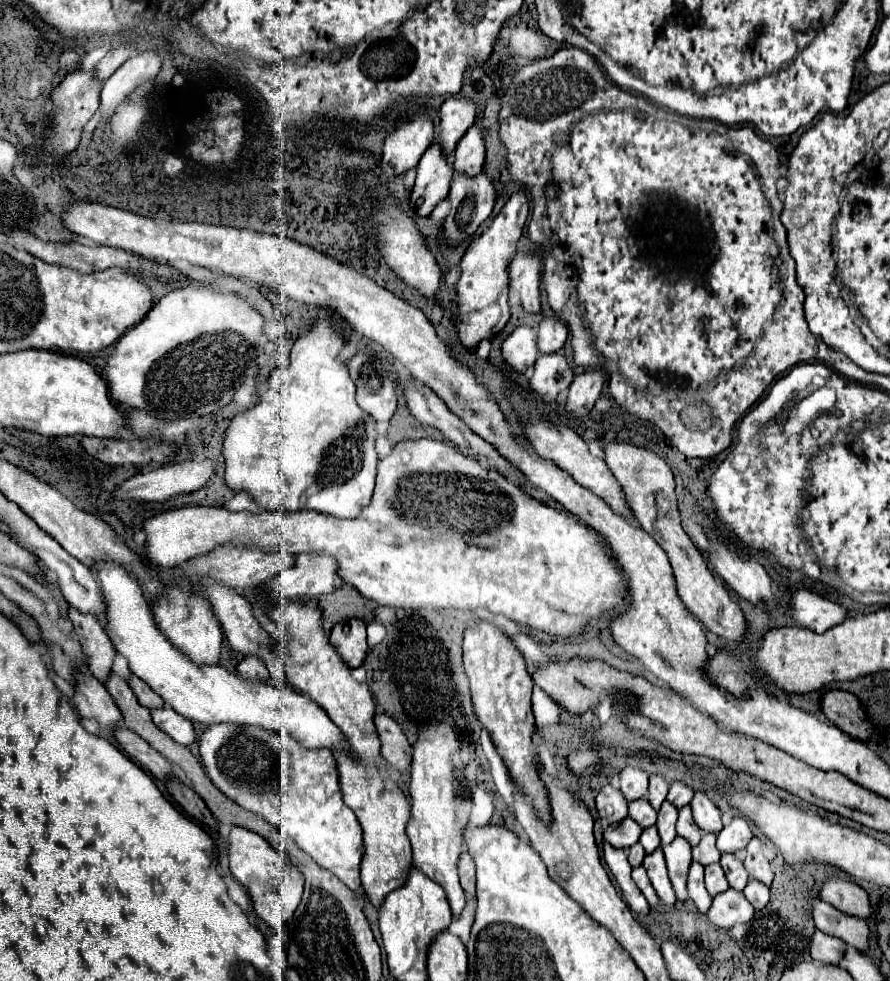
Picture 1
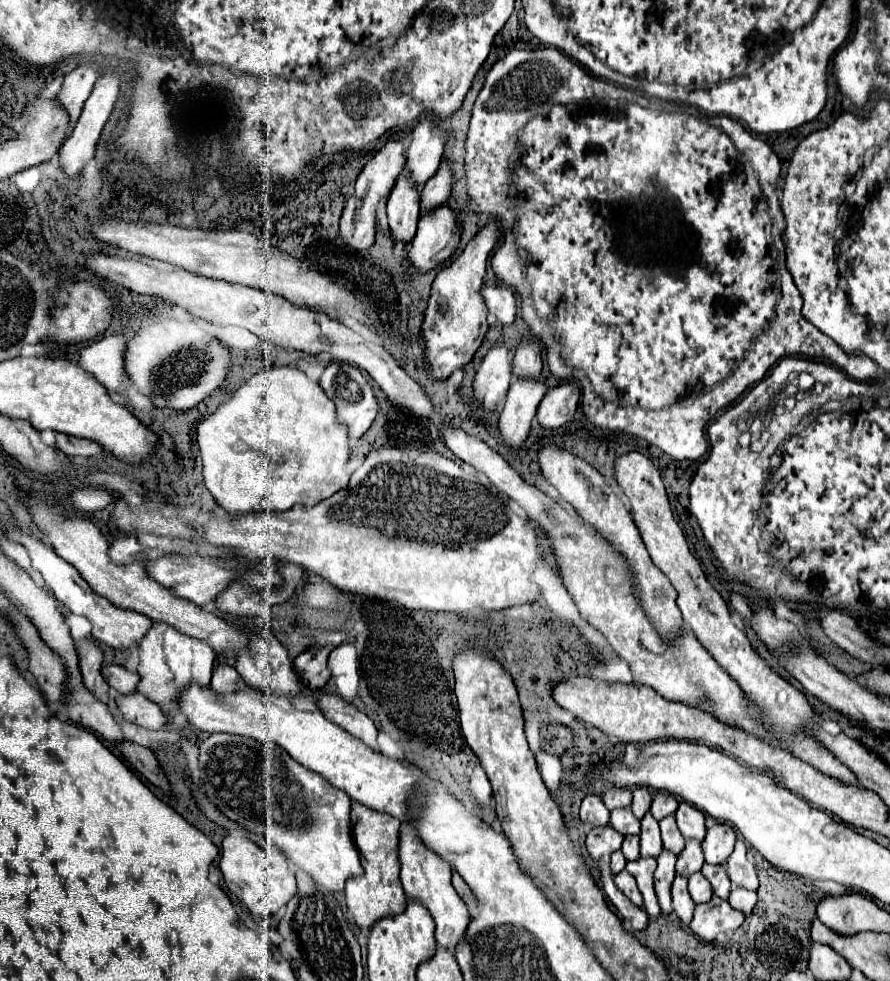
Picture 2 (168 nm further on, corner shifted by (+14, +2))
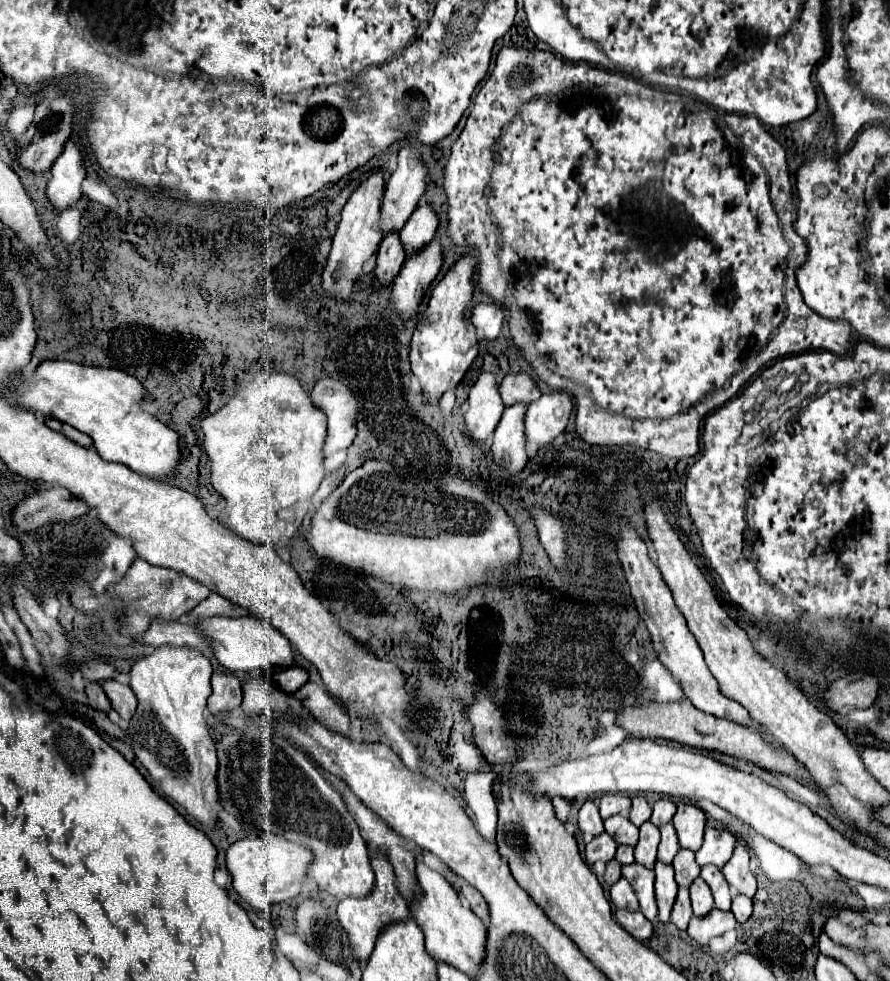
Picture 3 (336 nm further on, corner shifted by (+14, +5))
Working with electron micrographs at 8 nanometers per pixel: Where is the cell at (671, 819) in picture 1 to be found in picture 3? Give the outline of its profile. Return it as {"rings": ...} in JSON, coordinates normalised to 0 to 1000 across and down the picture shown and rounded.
{"rings":[[[725,838],[720,842],[720,852],[713,862],[713,877],[727,885],[734,885],[738,877],[738,862],[740,862],[740,844],[734,838]]]}

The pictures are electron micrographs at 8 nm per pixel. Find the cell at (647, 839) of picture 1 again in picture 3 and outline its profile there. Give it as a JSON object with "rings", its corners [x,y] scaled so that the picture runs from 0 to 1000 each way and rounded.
{"rings":[[[693,862],[693,871],[691,871],[691,877],[696,877],[698,881],[711,881],[713,879],[713,873],[711,873],[711,862]]]}

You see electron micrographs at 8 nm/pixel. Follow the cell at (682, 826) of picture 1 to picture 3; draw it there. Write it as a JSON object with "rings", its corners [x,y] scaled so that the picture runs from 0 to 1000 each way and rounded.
{"rings":[[[752,838],[752,840],[747,840],[747,842],[743,842],[743,860],[740,860],[740,871],[738,871],[738,875],[743,877],[743,879],[756,879],[756,875],[758,875],[758,871],[763,869],[763,854],[761,854],[761,848],[756,846],[756,840]]]}

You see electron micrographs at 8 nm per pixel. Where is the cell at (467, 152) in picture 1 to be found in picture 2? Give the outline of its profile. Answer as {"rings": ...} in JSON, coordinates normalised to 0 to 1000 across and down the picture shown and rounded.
{"rings":[[[498,164],[493,174],[473,193],[473,205],[471,205],[473,217],[500,209],[500,205],[504,203],[504,195],[507,195],[507,174],[504,166]]]}

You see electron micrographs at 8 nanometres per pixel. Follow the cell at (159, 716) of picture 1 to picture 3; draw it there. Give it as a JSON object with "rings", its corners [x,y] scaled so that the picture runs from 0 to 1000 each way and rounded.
{"rings":[[[122,693],[122,695],[116,695],[113,697],[118,707],[122,707],[122,714],[127,718],[127,724],[138,732],[138,734],[147,734],[152,724],[154,724],[154,712],[149,707],[149,703],[140,697],[134,697],[129,693]]]}

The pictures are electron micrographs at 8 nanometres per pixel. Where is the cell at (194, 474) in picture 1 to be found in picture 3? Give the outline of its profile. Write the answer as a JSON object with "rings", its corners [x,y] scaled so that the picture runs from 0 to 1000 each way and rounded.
{"rings":[[[62,495],[28,508],[15,522],[15,534],[24,540],[39,540],[55,532],[80,530],[100,522],[100,516],[84,508],[78,499]]]}

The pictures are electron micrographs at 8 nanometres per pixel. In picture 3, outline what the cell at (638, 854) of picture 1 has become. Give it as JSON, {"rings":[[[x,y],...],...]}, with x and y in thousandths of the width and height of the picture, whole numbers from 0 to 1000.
{"rings":[[[687,877],[684,881],[682,881],[682,887],[680,887],[680,899],[682,901],[689,901],[689,899],[693,899],[698,895],[698,881],[693,879],[693,877]]]}

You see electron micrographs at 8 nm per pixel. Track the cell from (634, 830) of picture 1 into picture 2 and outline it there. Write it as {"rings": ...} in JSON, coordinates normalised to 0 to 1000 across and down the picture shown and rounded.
{"rings":[[[684,841],[669,843],[660,851],[660,867],[666,878],[673,878],[675,874],[687,872],[689,867],[698,865],[698,859],[700,859],[700,851],[687,845]]]}

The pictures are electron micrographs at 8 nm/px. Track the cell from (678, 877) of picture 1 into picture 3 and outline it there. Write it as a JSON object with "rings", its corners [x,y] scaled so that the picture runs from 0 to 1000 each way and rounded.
{"rings":[[[738,879],[736,881],[736,915],[738,915],[738,924],[740,924],[740,938],[749,940],[758,913],[761,913],[761,899],[756,895],[756,883],[754,881],[745,881]]]}

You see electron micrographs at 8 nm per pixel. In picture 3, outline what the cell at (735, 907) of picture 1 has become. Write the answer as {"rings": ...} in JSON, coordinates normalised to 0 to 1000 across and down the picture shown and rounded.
{"rings":[[[801,926],[794,934],[779,934],[772,946],[772,952],[788,964],[797,964],[799,956],[815,952],[817,948],[824,948],[828,942],[824,930],[812,930],[808,926]]]}

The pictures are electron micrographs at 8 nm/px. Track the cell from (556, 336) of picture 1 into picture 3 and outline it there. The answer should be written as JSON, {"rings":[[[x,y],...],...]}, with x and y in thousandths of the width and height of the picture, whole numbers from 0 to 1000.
{"rings":[[[581,379],[581,381],[570,381],[561,393],[563,406],[567,410],[567,414],[574,414],[579,410],[599,410],[597,402],[601,398],[601,389],[597,385],[597,381],[592,379]]]}

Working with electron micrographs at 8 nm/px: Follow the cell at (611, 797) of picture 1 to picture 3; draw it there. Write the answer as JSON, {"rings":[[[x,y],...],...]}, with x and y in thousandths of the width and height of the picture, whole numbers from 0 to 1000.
{"rings":[[[660,815],[653,826],[651,826],[651,834],[648,834],[651,846],[660,852],[669,852],[678,848],[678,834],[673,830],[673,824],[666,815]]]}

